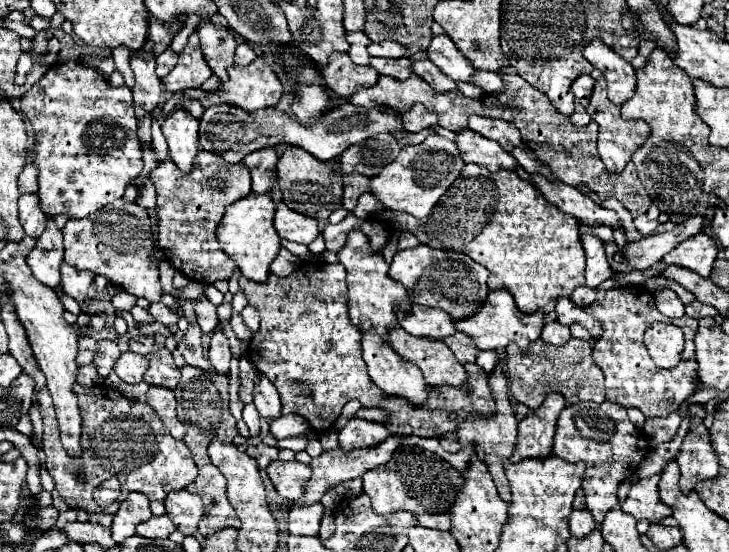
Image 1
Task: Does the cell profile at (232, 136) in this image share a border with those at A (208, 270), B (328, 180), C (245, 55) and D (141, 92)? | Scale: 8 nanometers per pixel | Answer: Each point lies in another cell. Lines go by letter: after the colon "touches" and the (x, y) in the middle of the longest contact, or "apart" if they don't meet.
A: touches (221, 155)
B: touches (309, 152)
C: apart
D: apart

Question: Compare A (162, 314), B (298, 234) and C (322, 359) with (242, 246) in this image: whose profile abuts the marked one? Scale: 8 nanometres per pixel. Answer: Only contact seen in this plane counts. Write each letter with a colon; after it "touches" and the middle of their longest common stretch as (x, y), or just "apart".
A: apart
B: touches (274, 225)
C: touches (255, 280)

